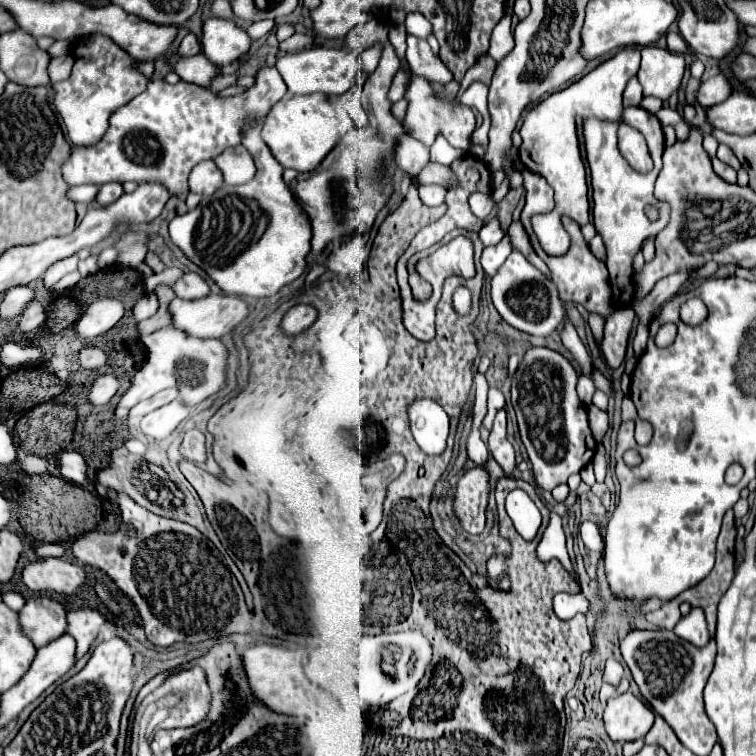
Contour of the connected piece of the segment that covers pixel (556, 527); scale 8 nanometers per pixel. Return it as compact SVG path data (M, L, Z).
M550 511L550 520L541 537L541 543L537 545L537 557L541 561L549 561L549 559L559 559L571 573L573 573L573 563L567 555L565 549L565 533L562 527L562 519L559 515Z

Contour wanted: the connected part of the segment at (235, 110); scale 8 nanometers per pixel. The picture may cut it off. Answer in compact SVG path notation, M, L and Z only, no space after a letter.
M263 67L259 69L259 73L255 75L255 83L235 95L235 97L217 97L215 93L211 93L209 89L203 89L199 85L191 85L185 81L179 81L175 85L167 83L165 79L155 79L147 83L147 89L133 97L127 105L119 107L111 119L109 119L109 129L105 133L105 137L91 145L91 147L71 147L71 153L67 157L67 161L61 165L61 173L63 179L67 181L69 187L73 185L83 185L83 183L91 183L91 185L103 185L109 181L149 181L155 179L159 183L163 183L171 195L179 195L179 193L187 193L187 177L191 173L191 169L205 161L205 159L215 159L219 153L223 153L227 147L235 147L241 143L243 139L243 127L249 121L257 121L261 117L267 115L269 107L275 105L279 99L283 99L283 95L287 93L287 87L279 75L279 71L275 67Z

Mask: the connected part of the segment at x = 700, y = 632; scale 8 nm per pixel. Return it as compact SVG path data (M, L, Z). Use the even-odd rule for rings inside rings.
M691 609L691 613L687 617L683 617L677 625L675 625L675 635L679 639L689 641L695 647L703 647L709 641L709 633L707 633L707 623L705 623L705 615L701 609Z

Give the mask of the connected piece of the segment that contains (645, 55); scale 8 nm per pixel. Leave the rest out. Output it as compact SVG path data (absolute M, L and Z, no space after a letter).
M653 45L641 49L641 67L637 79L643 85L643 95L653 91L677 91L683 71L685 59L681 55Z

